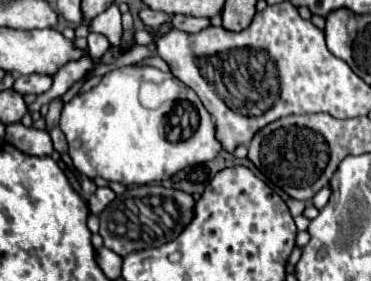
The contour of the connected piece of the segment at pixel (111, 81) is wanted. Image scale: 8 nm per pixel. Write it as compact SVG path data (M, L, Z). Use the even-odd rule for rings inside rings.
M121 67L103 77L103 81L89 89L87 93L79 93L73 97L61 111L59 127L67 137L69 143L69 157L75 165L75 169L89 177L103 177L107 181L117 181L123 185L147 185L155 181L169 179L177 171L181 171L187 165L199 165L205 161L215 159L223 149L221 141L217 141L217 129L213 125L213 117L205 109L205 105L197 99L197 95L179 83L181 91L173 101L165 101L159 109L145 109L139 103L139 87L153 79L157 75L157 69L153 67Z

